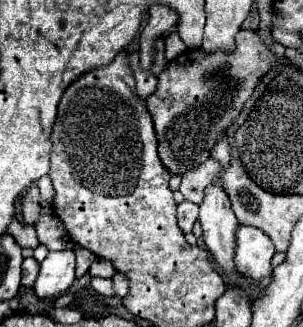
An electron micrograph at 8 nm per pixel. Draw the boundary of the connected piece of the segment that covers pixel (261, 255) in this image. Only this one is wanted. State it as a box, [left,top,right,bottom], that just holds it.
[235,224,275,280]

